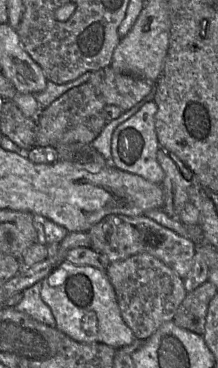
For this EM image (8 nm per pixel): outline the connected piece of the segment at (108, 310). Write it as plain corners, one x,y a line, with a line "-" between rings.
64,261
41,281
40,295
56,320
55,328
80,343
104,343
120,349
137,338
124,322
116,293
106,271
91,266
76,266

